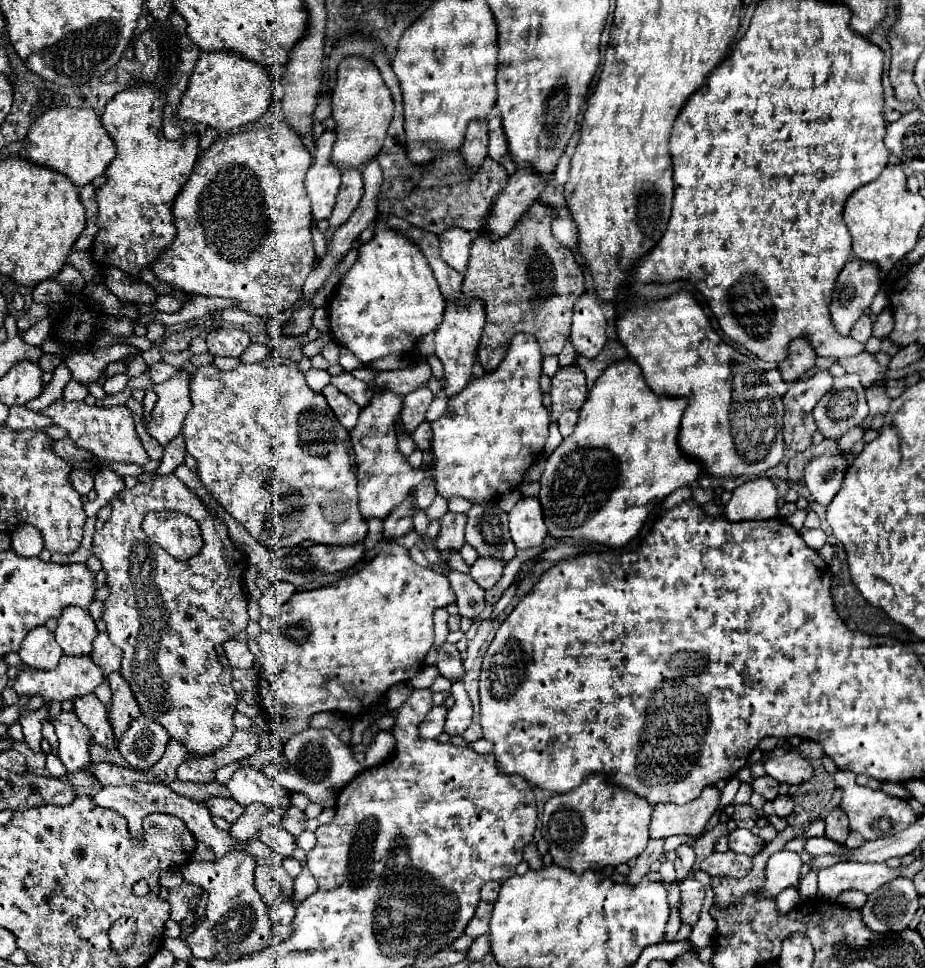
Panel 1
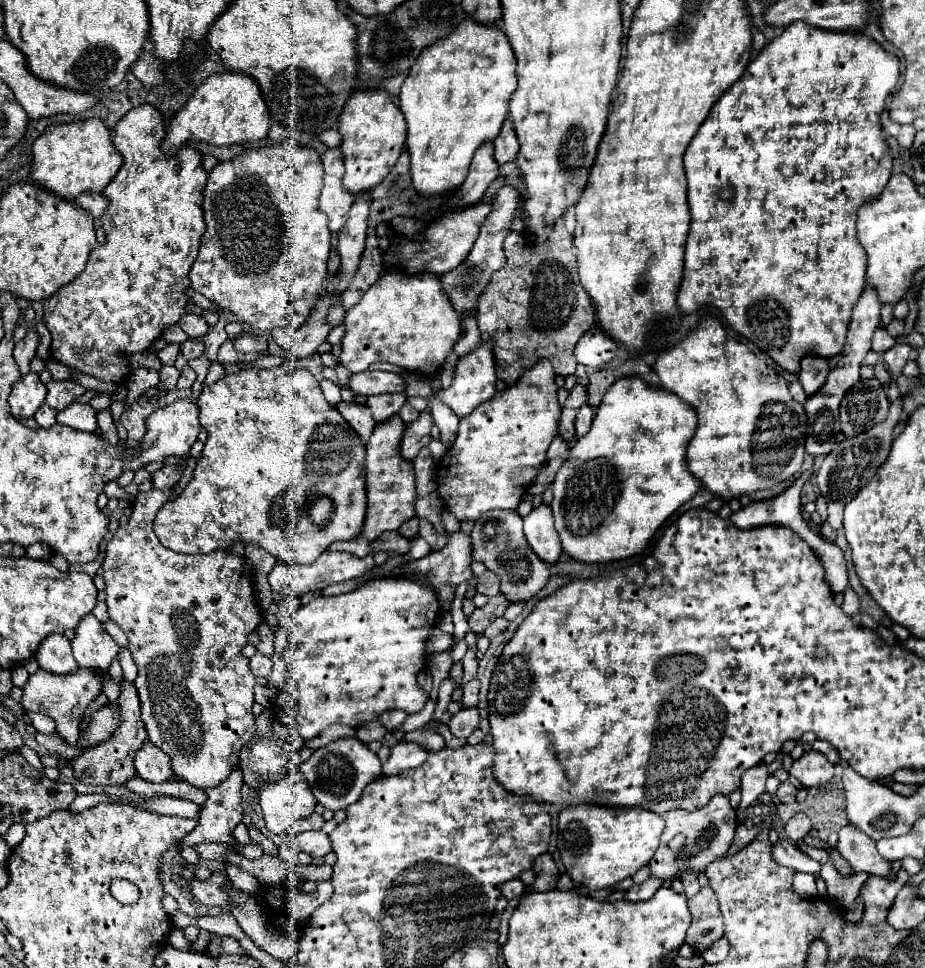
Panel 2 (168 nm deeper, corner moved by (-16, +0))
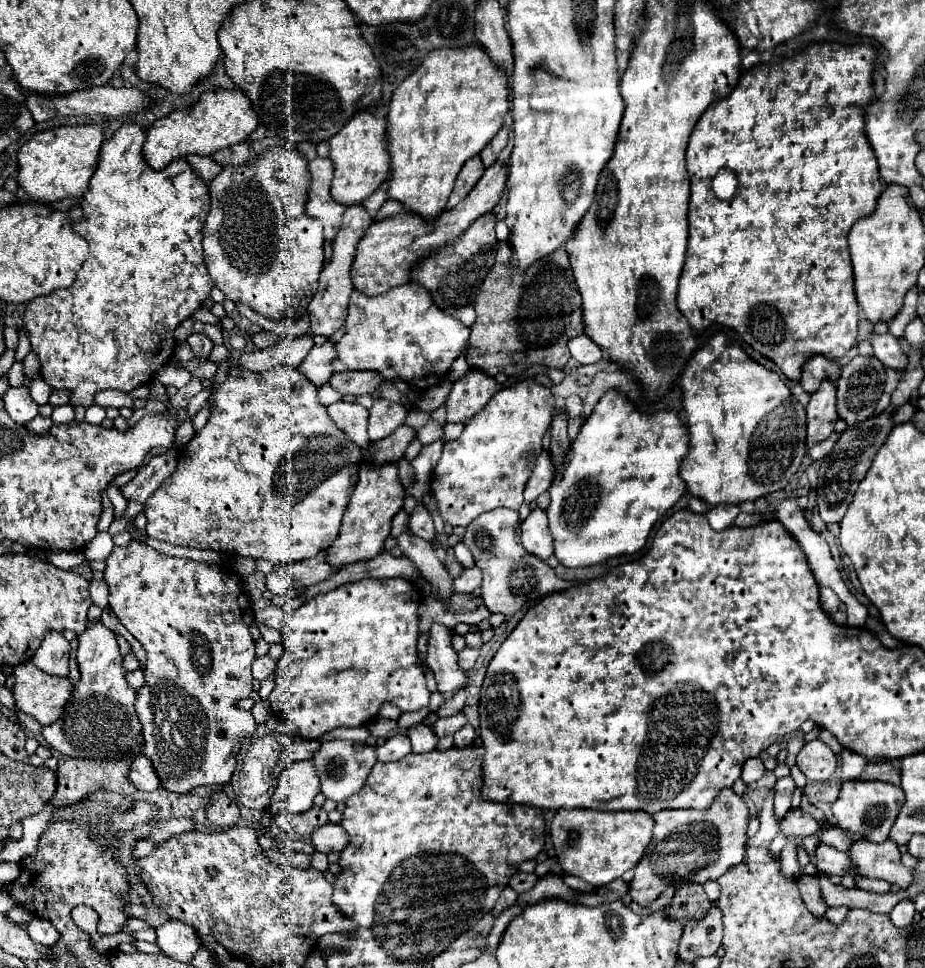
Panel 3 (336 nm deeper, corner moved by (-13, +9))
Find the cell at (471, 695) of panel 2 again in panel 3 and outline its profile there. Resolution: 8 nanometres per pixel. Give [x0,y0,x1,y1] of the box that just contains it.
[437,690,465,716]

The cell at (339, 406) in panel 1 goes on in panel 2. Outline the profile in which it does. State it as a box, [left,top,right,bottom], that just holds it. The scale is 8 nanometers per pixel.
[338,401,376,443]

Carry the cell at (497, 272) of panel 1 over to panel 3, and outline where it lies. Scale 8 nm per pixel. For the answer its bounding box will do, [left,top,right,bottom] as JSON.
[465,244,583,376]

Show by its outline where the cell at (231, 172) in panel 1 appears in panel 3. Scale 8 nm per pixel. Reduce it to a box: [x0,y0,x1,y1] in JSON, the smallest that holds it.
[203,147,325,320]

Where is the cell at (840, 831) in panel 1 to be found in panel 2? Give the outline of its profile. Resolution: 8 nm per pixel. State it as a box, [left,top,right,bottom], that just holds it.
[836,825,890,877]

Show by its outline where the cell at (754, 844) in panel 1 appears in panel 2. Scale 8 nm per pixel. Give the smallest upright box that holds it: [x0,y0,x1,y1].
[772,839,820,873]

